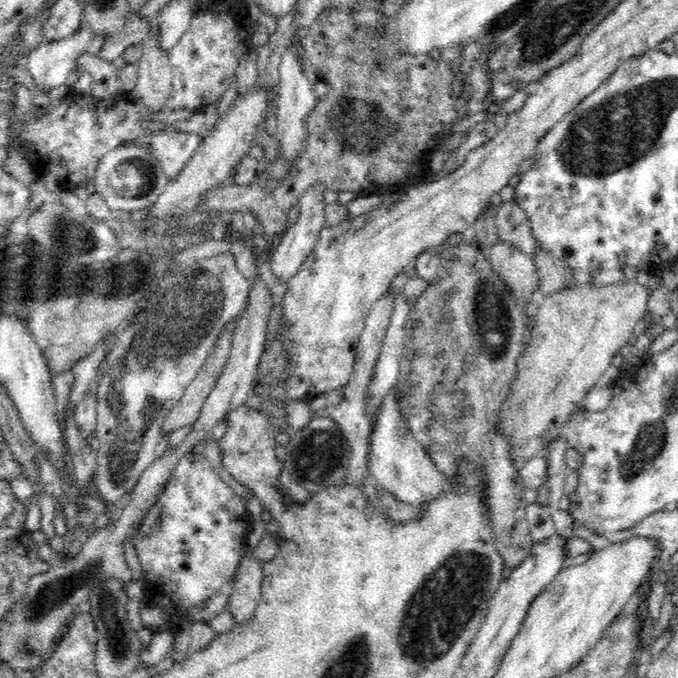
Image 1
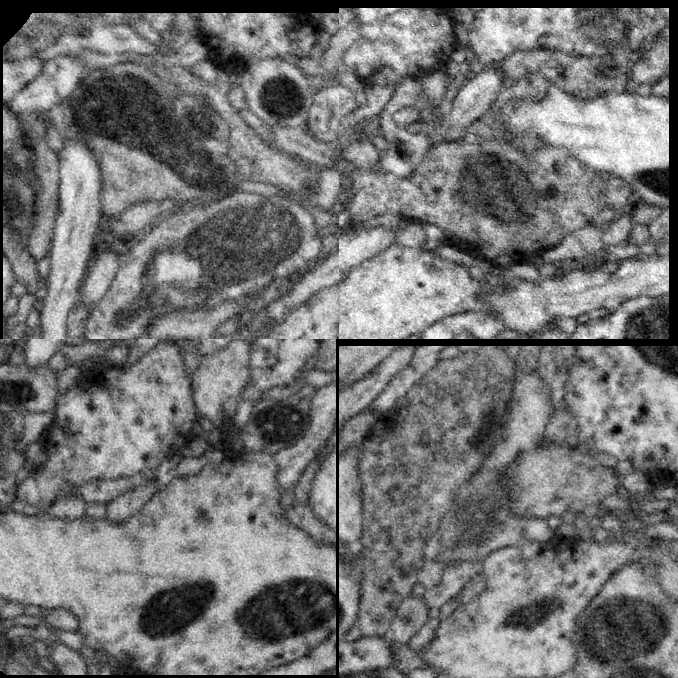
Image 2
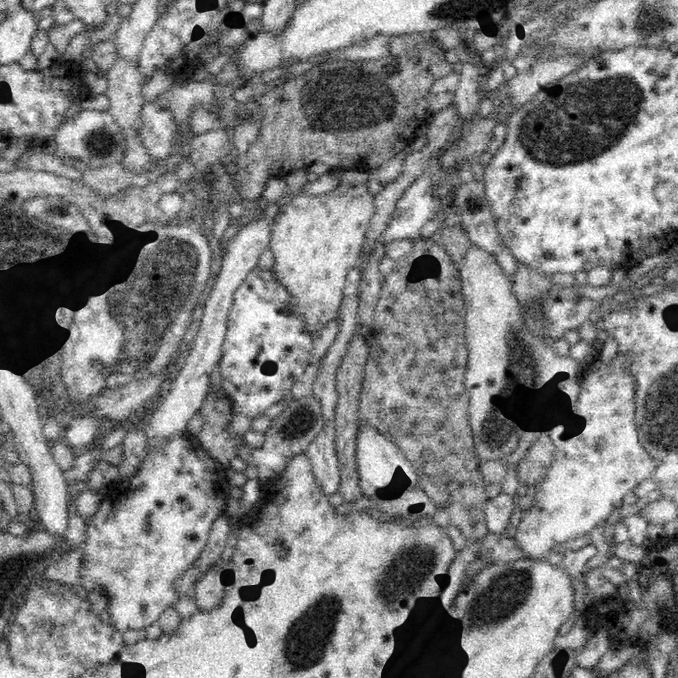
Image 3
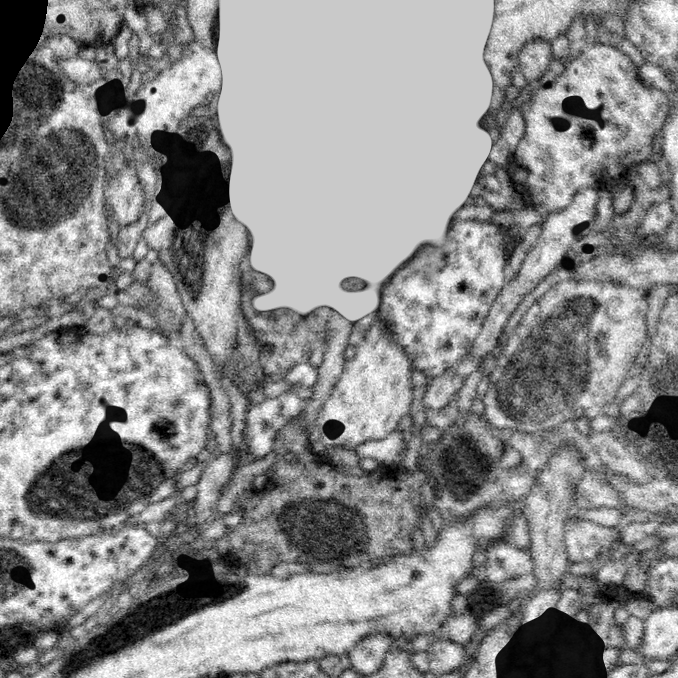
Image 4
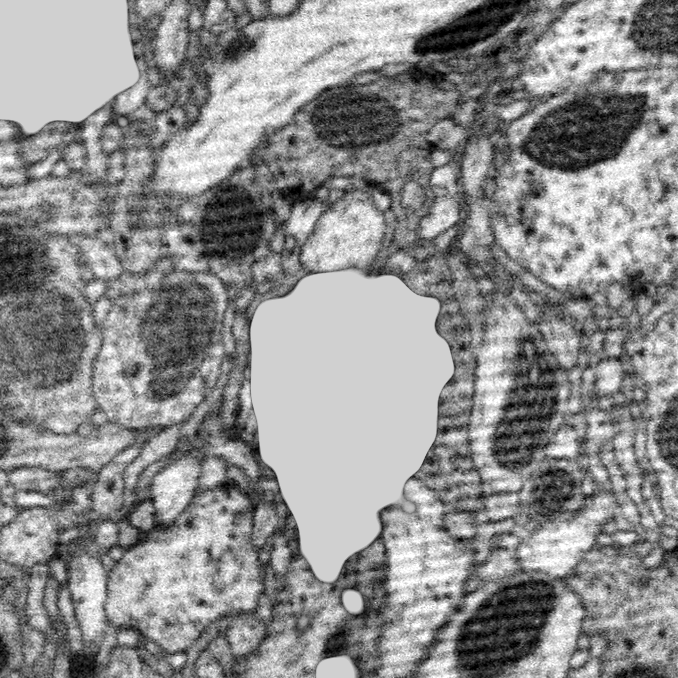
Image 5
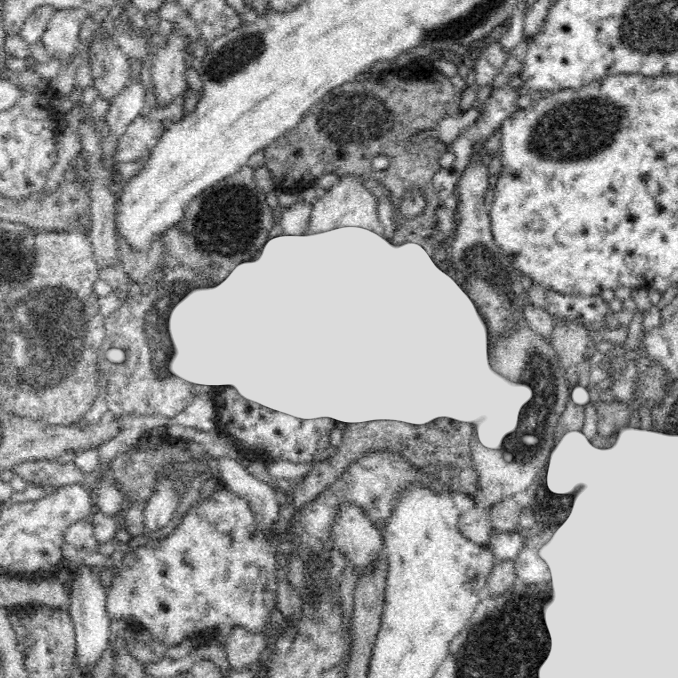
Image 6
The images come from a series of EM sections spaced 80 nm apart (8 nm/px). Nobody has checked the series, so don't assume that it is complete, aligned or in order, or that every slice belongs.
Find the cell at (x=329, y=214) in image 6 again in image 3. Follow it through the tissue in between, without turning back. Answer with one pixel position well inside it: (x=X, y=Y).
(x=319, y=238)

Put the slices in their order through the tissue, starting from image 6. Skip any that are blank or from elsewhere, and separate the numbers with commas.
6, 5, 4, 3, 2, 1

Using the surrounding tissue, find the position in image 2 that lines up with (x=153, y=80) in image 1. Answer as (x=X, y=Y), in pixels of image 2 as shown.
(x=345, y=29)

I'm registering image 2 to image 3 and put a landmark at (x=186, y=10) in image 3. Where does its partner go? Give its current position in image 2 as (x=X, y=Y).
(x=412, y=26)

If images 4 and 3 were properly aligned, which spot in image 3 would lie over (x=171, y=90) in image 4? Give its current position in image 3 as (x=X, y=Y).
(x=565, y=513)

